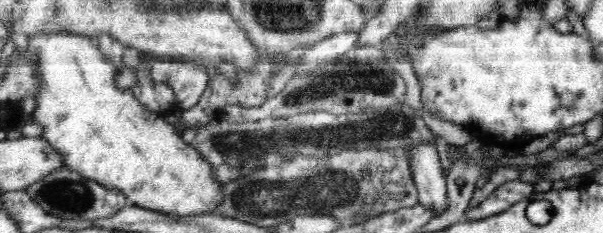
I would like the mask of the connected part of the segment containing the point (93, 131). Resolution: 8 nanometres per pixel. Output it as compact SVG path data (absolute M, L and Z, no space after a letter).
M71 32L37 33L29 38L26 49L37 62L36 108L31 115L33 123L41 126L40 137L60 153L66 167L93 178L105 188L121 190L129 206L177 216L215 214L214 209L222 202L222 191L221 184L214 180L212 165L181 139L173 125L141 104L132 90L121 90L115 86L119 68L101 55L91 36Z

